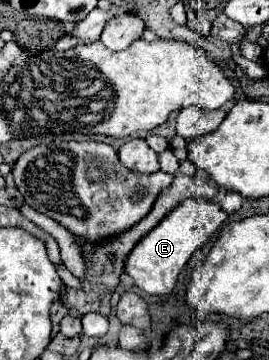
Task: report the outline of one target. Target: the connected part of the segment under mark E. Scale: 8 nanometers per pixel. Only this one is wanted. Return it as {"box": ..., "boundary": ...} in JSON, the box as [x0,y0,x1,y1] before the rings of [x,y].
{"box":[125,197,227,295],"boundary":[[[195,197],[185,199],[173,211],[169,211],[165,219],[159,225],[155,225],[131,249],[131,253],[125,259],[125,273],[133,277],[139,289],[151,295],[171,293],[189,257],[213,237],[213,233],[225,223],[225,219],[227,219],[227,213],[219,207],[219,203],[207,201],[207,199],[195,199]]]}

